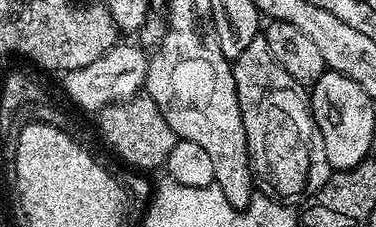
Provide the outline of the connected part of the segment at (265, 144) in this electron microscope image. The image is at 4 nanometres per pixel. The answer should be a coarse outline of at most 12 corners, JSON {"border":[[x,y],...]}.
{"border":[[255,37],[231,70],[251,171],[279,199],[331,177],[302,85]]}

